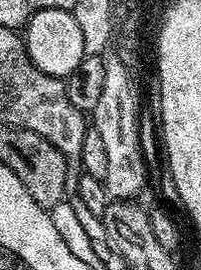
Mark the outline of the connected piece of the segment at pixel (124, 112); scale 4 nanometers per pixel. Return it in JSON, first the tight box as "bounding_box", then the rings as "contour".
{"bounding_box":[92,68,148,200],"contour":[[[118,68],[118,71],[108,72],[104,76],[103,91],[99,103],[92,111],[92,128],[100,132],[104,143],[108,172],[104,172],[102,181],[106,184],[106,192],[114,200],[134,200],[146,186],[148,171],[144,152],[140,148],[140,128],[138,120],[138,94],[134,91],[134,82],[130,79],[131,71]]]}

